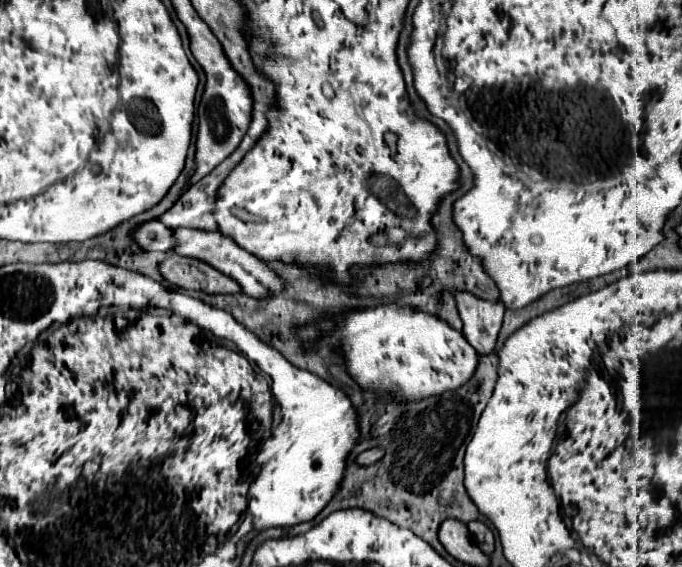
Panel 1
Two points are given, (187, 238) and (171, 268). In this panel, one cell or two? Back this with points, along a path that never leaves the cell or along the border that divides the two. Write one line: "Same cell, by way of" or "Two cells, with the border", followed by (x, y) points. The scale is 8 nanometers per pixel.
Two cells, with the border (175, 252), (180, 255), (200, 259), (200, 261), (208, 263), (213, 269), (217, 269), (229, 277)

